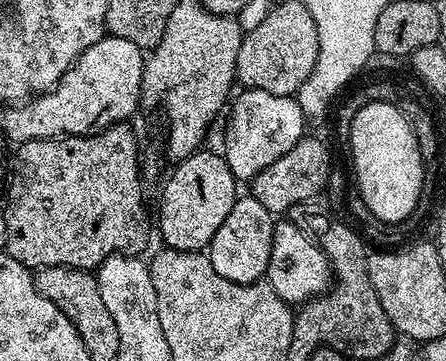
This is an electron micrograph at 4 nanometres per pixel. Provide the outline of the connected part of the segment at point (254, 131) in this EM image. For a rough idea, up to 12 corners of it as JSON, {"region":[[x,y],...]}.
{"region":[[244,88],[222,155],[251,182],[304,139],[295,95]]}

